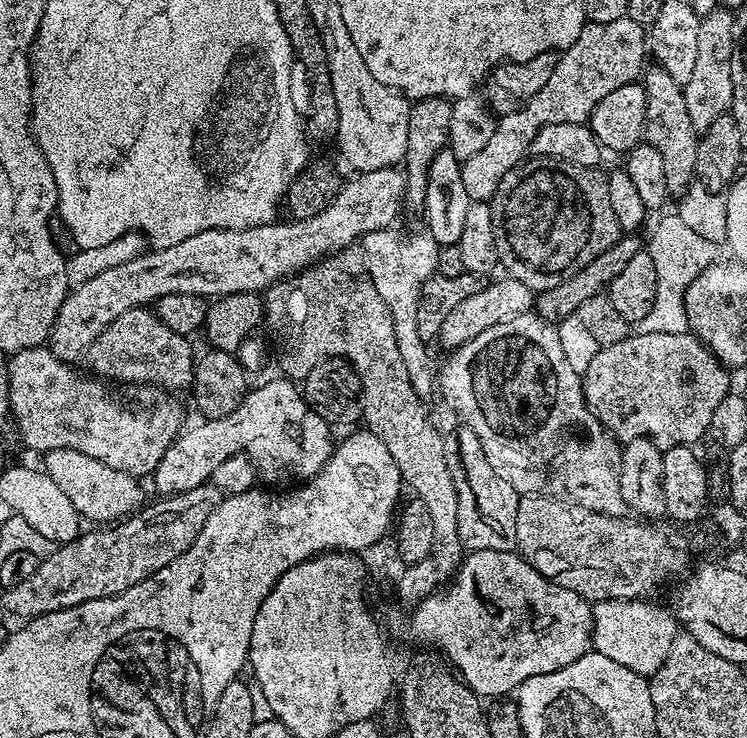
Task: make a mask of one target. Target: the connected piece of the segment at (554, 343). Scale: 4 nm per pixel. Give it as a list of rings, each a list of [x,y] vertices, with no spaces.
[[[527,312],[521,316],[510,318],[506,322],[498,322],[490,326],[490,330],[482,330],[478,338],[470,338],[461,348],[447,353],[448,361],[438,368],[438,392],[444,395],[444,400],[460,415],[459,423],[465,428],[474,430],[478,434],[478,442],[482,442],[482,450],[486,450],[486,458],[490,466],[496,468],[496,473],[506,478],[510,486],[521,494],[529,496],[549,496],[555,500],[561,500],[564,504],[571,504],[574,508],[585,508],[598,514],[607,516],[623,517],[629,511],[628,503],[622,498],[620,489],[620,473],[618,471],[618,461],[622,451],[621,445],[615,436],[600,423],[591,408],[584,401],[584,381],[581,373],[570,366],[566,358],[566,353],[562,350],[562,343],[559,342],[559,330],[555,323],[546,321],[540,316]]]

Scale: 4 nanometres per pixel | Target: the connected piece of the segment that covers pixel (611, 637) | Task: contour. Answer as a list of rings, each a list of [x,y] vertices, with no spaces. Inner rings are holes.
[[[597,600],[592,604],[592,648],[606,654],[618,666],[634,670],[639,676],[650,678],[666,662],[670,646],[678,634],[678,624],[667,607],[655,608],[648,600]]]

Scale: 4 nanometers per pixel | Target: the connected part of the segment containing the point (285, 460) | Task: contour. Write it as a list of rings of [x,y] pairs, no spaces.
[[[287,378],[280,380],[268,380],[265,384],[253,387],[244,395],[244,401],[234,410],[234,414],[226,414],[226,418],[217,420],[201,419],[200,424],[185,427],[176,441],[162,454],[162,462],[158,462],[155,472],[152,473],[151,483],[156,483],[157,493],[173,496],[175,492],[194,490],[194,486],[202,486],[211,481],[214,470],[226,462],[226,458],[243,454],[252,461],[259,479],[272,480],[275,476],[293,476],[293,481],[303,482],[312,479],[319,474],[322,466],[332,456],[334,439],[333,429],[323,416],[319,416],[313,408],[304,401],[301,389],[293,381]]]

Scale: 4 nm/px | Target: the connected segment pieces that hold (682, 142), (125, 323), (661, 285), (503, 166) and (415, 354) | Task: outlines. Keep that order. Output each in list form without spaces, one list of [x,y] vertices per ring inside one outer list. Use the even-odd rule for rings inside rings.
[[[652,66],[643,73],[644,140],[662,154],[669,193],[683,194],[696,180],[699,135],[686,111],[686,98],[681,84],[674,82],[666,70]],[[651,68],[651,69],[650,69]],[[649,71],[649,72],[648,72]],[[648,72],[648,73],[647,73]]]
[[[141,306],[118,314],[94,342],[90,342],[86,361],[93,373],[105,382],[117,380],[120,384],[153,384],[156,390],[187,389],[192,382],[193,341],[178,335],[170,326],[156,317],[155,311]]]
[[[679,214],[664,216],[653,226],[648,240],[646,236],[646,251],[650,254],[650,258],[654,258],[657,289],[655,290],[653,309],[637,324],[637,331],[642,333],[682,333],[689,331],[685,296],[689,286],[694,282],[694,278],[698,278],[698,274],[702,274],[702,270],[706,270],[712,264],[717,263],[716,250],[718,250],[716,242],[702,238],[696,231],[690,230],[690,227],[686,226]]]
[[[628,15],[618,18],[618,22],[585,23],[582,34],[578,34],[574,43],[557,55],[546,86],[542,86],[542,90],[518,110],[499,117],[494,134],[486,141],[484,149],[462,161],[460,169],[466,194],[473,201],[492,201],[498,182],[502,182],[514,165],[529,155],[534,134],[538,134],[542,126],[550,126],[553,122],[588,124],[594,106],[598,106],[606,94],[618,90],[618,86],[633,83],[641,75],[645,67],[644,56],[646,60],[645,25],[634,22]]]
[[[391,227],[366,234],[359,241],[358,247],[364,254],[374,290],[382,294],[386,310],[390,310],[390,318],[394,322],[394,338],[398,338],[398,354],[402,354],[402,362],[406,362],[406,374],[410,374],[410,382],[416,393],[421,398],[428,398],[434,392],[434,364],[432,368],[428,361],[429,345],[422,338],[418,338],[418,298],[424,283],[431,276],[437,275],[441,245],[436,243],[427,230],[396,231],[395,227]]]

